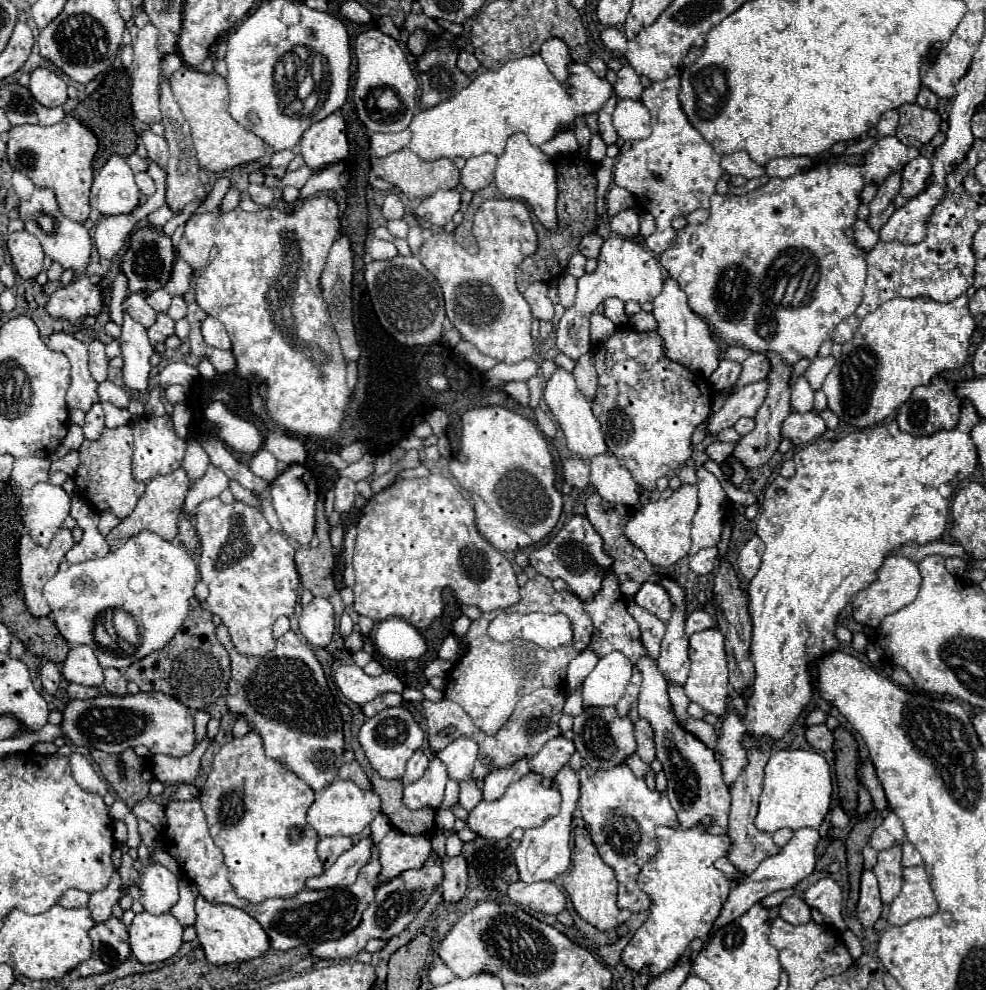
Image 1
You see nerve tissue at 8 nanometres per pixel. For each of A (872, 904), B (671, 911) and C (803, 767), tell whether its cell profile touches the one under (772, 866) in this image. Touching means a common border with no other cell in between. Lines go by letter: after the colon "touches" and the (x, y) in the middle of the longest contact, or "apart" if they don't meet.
A: apart
B: touches (720, 910)
C: touches (805, 826)

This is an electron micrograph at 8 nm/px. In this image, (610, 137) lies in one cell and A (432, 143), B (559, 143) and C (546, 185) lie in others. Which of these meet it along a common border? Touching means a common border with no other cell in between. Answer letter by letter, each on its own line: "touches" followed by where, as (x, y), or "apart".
A: touches (605, 101)
B: apart
C: apart

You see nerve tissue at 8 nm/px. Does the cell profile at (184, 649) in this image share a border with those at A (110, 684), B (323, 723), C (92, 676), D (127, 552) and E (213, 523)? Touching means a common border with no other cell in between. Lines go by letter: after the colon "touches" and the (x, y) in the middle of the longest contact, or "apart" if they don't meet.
A: touches (124, 676)
B: touches (229, 658)
C: apart
D: touches (161, 647)
E: touches (206, 609)

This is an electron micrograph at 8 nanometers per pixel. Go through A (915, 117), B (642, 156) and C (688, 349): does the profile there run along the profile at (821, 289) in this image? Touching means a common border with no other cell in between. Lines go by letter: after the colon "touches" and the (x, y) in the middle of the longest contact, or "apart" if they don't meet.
A: touches (904, 143)
B: touches (672, 244)
C: touches (690, 306)

